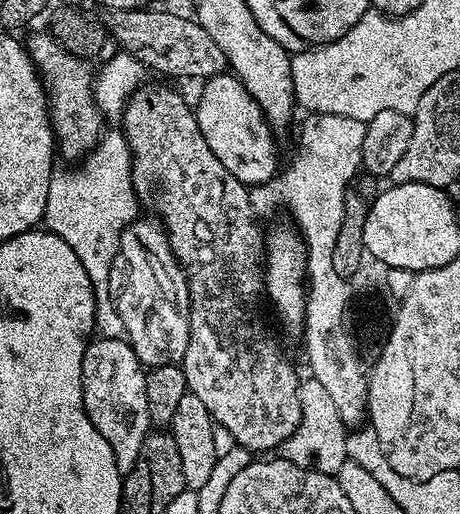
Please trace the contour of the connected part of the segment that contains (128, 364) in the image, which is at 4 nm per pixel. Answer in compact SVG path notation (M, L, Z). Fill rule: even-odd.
M99 337L88 344L85 359L81 363L81 387L83 388L83 409L87 418L97 427L97 431L109 443L113 451L113 459L117 463L120 474L125 475L135 466L141 451L141 443L147 438L152 428L149 406L146 402L145 383L147 374L145 366L137 359L133 347L127 340Z

